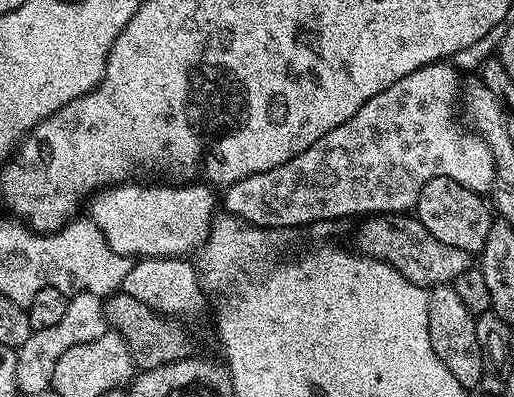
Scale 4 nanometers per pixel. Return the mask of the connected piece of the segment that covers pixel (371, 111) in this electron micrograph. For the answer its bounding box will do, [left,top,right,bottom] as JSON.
[225,62,494,230]

